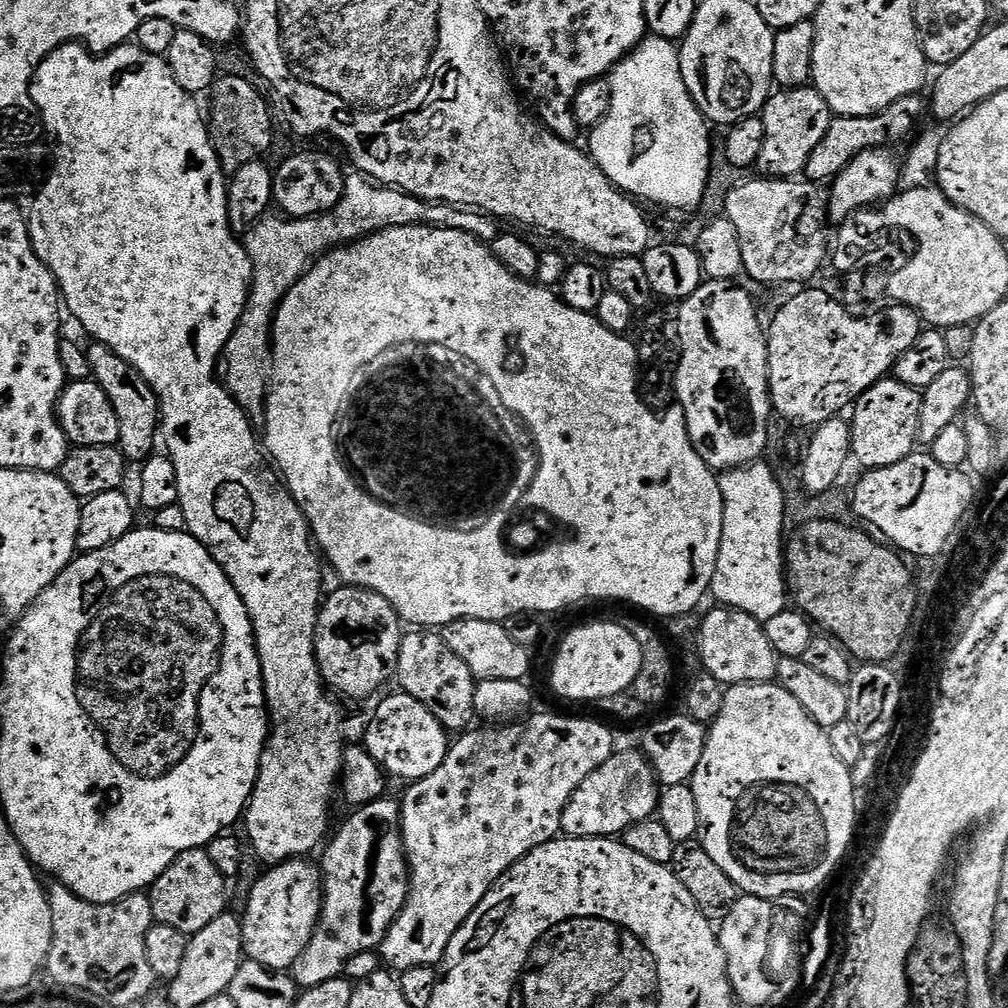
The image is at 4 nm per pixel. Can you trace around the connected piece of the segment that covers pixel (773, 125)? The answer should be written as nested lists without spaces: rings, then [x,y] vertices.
[[[814,86],[773,91],[762,109],[766,142],[762,142],[759,171],[768,178],[799,177],[814,148],[826,137],[833,117],[832,107]]]

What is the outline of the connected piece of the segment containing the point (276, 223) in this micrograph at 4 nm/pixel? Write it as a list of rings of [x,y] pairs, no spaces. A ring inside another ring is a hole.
[[[363,174],[355,175],[347,177],[340,204],[327,214],[309,219],[269,214],[246,233],[248,257],[252,263],[252,288],[248,291],[242,318],[230,342],[226,342],[222,357],[222,383],[246,413],[260,414],[264,410],[270,387],[272,321],[276,318],[276,310],[285,294],[300,281],[317,258],[337,246],[381,232],[383,228],[398,226],[425,224],[431,228],[462,230],[466,234],[474,234],[474,238],[489,246],[500,236],[497,221],[479,210],[423,200],[400,188],[389,188]]]

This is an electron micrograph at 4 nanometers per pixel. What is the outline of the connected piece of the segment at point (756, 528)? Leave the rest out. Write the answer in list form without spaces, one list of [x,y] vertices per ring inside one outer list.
[[[757,462],[754,464],[746,464],[743,468],[731,469],[719,477],[720,489],[722,490],[722,498],[724,499],[724,525],[722,526],[722,542],[718,550],[718,562],[714,570],[714,578],[712,579],[712,587],[710,589],[711,599],[716,599],[717,605],[725,608],[733,608],[739,612],[745,612],[754,617],[758,621],[766,621],[774,618],[777,614],[786,611],[786,565],[784,563],[784,553],[786,551],[786,492],[785,485],[780,483],[779,475],[774,471],[771,464],[767,462]]]

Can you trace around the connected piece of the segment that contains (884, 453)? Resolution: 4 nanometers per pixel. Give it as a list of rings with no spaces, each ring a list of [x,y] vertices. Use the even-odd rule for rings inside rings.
[[[885,378],[879,380],[874,387],[866,390],[856,401],[854,411],[856,413],[850,416],[850,427],[852,429],[852,450],[851,455],[861,464],[861,469],[875,470],[894,466],[895,464],[905,463],[912,452],[912,447],[917,447],[918,437],[920,435],[920,402],[922,396],[917,389],[906,386],[894,378]]]

